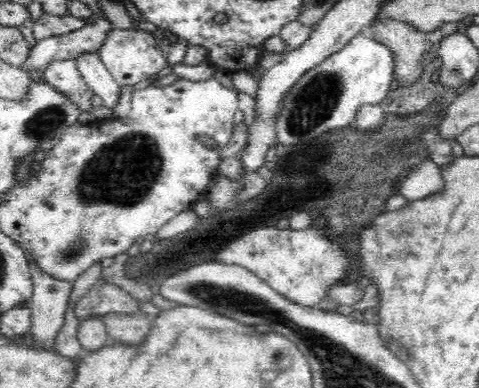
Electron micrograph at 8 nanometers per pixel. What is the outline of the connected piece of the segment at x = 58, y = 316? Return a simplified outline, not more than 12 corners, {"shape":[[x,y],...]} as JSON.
{"shape":[[33,261],[30,346],[54,350],[73,282]]}

